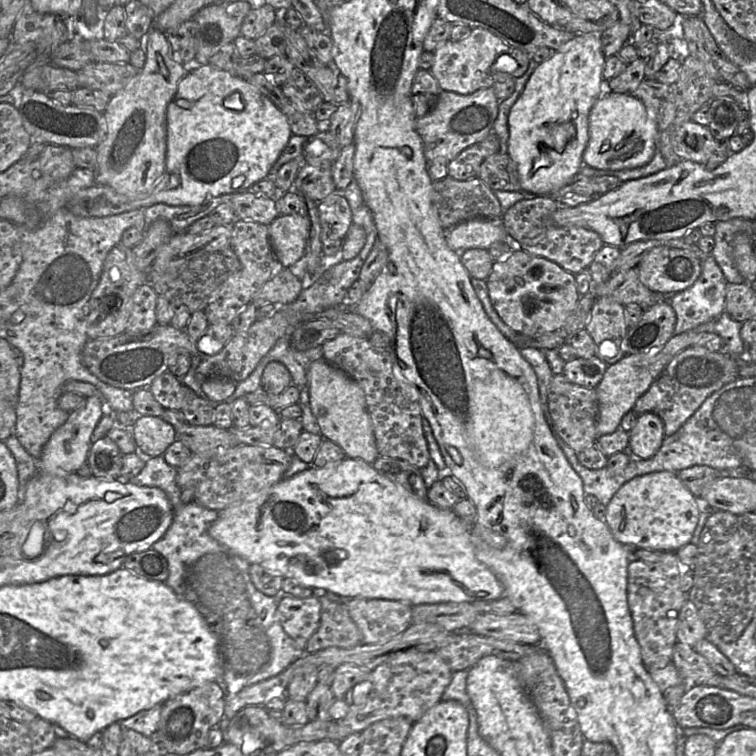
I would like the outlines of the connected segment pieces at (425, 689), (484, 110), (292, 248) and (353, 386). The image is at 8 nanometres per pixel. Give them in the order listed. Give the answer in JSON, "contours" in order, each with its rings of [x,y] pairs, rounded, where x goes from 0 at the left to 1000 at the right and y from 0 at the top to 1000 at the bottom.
{"contours":[[[[575,861],[526,865],[489,889],[487,901],[491,902],[491,913],[481,933],[467,931],[466,911],[458,918],[460,943],[452,952],[444,955],[459,964],[459,972],[478,970],[499,954],[515,950],[537,948],[548,956],[566,938],[585,927],[583,921],[597,902],[598,890]]],[[[651,115],[638,116],[619,126],[583,119],[573,143],[549,161],[566,216],[578,208],[597,213],[614,197],[640,185],[652,171],[660,136]]],[[[406,284],[368,286],[354,298],[354,303],[358,325],[372,352],[386,352],[403,336],[410,308]]],[[[430,475],[411,480],[407,489],[410,537],[423,565],[425,575],[446,586],[458,603],[493,614],[501,603],[492,558],[478,511],[451,488]]]]}

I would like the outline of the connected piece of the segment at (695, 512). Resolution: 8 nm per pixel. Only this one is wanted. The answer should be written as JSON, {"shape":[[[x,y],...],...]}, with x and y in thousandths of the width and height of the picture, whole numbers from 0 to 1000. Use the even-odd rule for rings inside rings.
{"shape":[[[872,623],[862,624],[849,630],[844,630],[827,639],[810,657],[806,667],[803,668],[800,692],[806,697],[811,710],[820,720],[836,720],[844,724],[845,726],[857,726],[857,728],[870,728],[870,729],[884,729],[884,730],[894,730],[897,726],[903,724],[905,721],[913,718],[919,698],[923,693],[926,679],[933,675],[935,677],[942,677],[939,675],[939,669],[934,664],[926,664],[923,659],[921,659],[915,651],[902,639],[898,634],[897,628],[892,624],[886,623]]]}

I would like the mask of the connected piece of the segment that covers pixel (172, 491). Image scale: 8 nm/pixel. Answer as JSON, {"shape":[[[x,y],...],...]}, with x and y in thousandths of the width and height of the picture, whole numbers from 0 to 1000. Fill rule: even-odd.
{"shape":[[[216,603],[193,606],[188,623],[171,639],[181,643],[208,644],[216,648],[229,673],[243,665],[239,663],[239,646],[234,639],[235,620],[221,614]]]}

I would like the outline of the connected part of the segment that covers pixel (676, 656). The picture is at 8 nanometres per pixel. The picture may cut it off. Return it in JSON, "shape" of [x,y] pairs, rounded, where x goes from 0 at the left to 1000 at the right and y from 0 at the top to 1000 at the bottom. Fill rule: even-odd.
{"shape":[[[894,849],[888,874],[910,906],[954,909],[954,893],[919,858],[906,851]]]}

